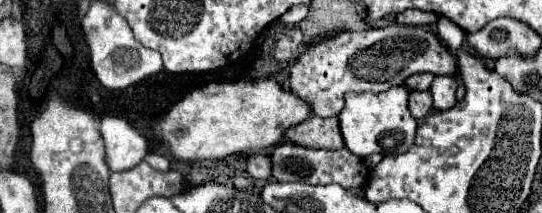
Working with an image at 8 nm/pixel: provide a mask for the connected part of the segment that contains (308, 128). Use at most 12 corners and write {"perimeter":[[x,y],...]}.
{"perimeter":[[310,117],[284,137],[314,149],[344,147],[336,117]]}

